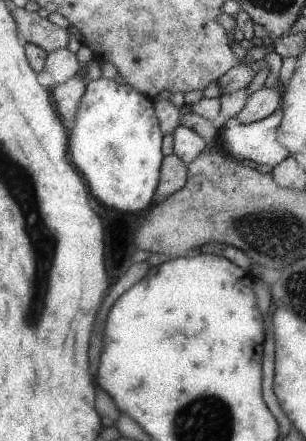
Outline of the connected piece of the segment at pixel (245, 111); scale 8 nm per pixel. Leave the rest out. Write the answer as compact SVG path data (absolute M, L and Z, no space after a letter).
M263 87L248 96L247 103L236 116L239 122L246 124L263 120L281 107L281 100L279 87Z

